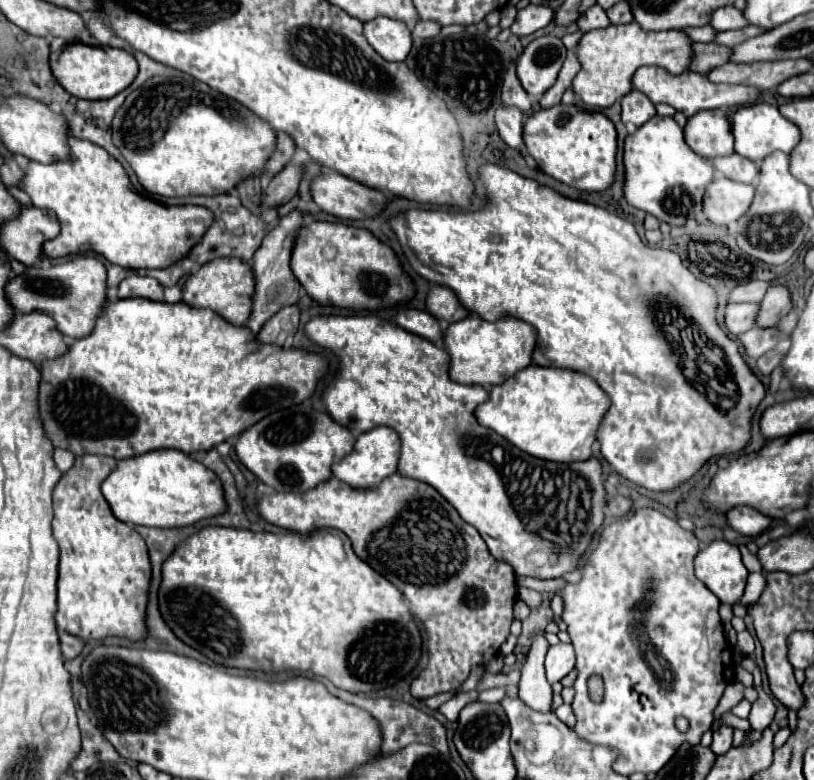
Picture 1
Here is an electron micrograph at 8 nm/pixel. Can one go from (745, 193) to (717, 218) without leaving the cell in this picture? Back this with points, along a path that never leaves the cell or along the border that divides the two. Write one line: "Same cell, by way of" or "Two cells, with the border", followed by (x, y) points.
Same cell, by way of (725, 202)

